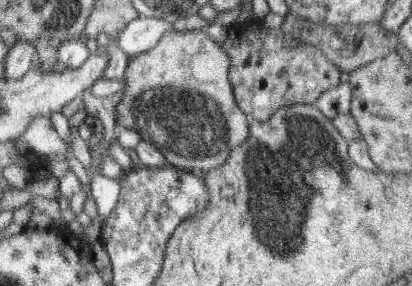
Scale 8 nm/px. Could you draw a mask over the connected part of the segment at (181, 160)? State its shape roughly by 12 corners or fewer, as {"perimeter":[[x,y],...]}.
{"perimeter":[[170,29],[128,60],[119,125],[167,164],[220,167],[251,120],[231,59]]}

